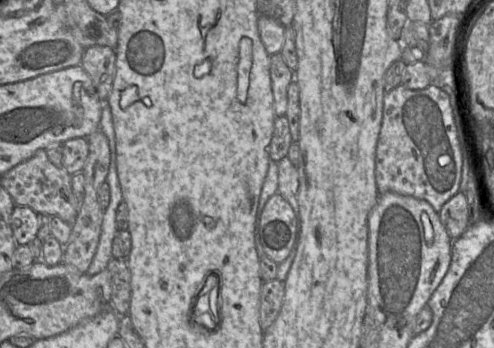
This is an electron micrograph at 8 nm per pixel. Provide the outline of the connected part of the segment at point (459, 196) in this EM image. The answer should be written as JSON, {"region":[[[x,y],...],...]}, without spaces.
{"region":[[[458,192],[449,199],[438,214],[453,241],[462,236],[469,226],[467,199],[462,192]]]}

